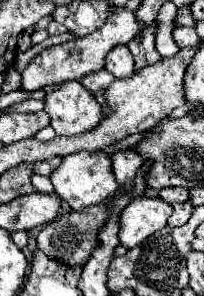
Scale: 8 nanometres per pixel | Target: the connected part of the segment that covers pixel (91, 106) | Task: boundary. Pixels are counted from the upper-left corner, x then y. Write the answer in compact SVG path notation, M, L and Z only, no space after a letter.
M70 80L70 82L64 82L60 86L60 90L52 92L46 96L46 114L52 118L50 126L56 130L58 136L76 136L76 134L84 134L84 132L90 132L92 128L96 128L104 114L102 114L102 106L96 102L96 98L82 86L78 84L76 80Z

